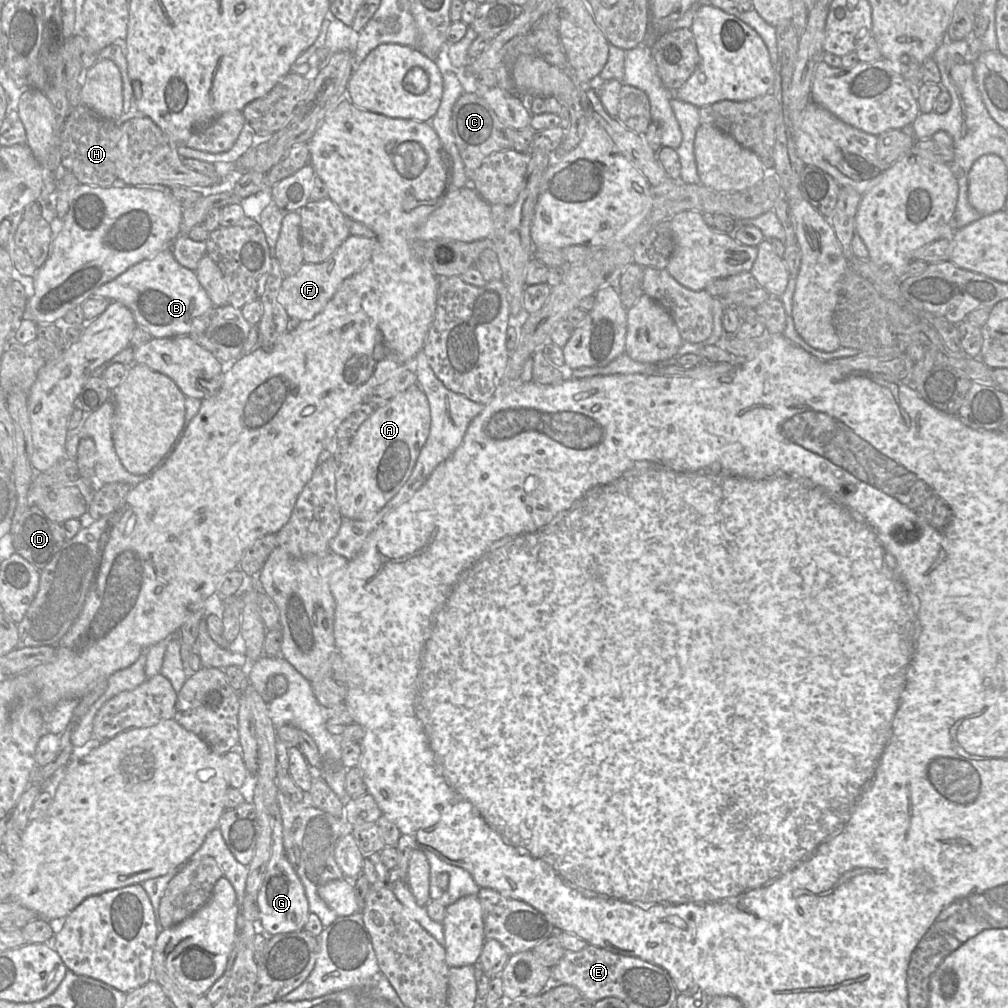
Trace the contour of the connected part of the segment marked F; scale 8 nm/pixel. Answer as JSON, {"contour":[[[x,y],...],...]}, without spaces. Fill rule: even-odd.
{"contour":[[[350,234],[327,260],[321,263],[304,263],[296,274],[284,277],[278,301],[289,318],[299,321],[313,319],[325,308],[343,281],[360,271],[370,261],[376,246],[375,238]]]}

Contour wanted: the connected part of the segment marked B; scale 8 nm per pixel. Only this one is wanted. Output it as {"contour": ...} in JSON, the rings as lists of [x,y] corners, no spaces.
{"contour":[[[170,248],[131,266],[115,279],[94,290],[90,297],[104,297],[112,302],[122,303],[132,312],[137,325],[145,327],[154,338],[188,336],[195,320],[214,307],[195,271],[179,264]]]}

